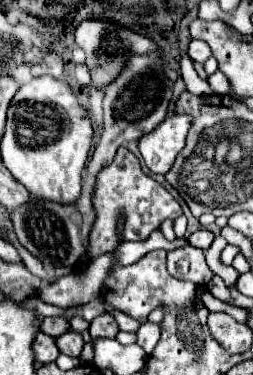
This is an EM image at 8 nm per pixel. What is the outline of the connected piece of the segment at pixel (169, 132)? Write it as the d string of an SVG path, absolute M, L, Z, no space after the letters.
M170 113L156 129L144 133L138 139L140 155L152 173L166 175L168 169L172 169L172 161L176 161L180 149L184 149L184 141L190 127L190 115Z

